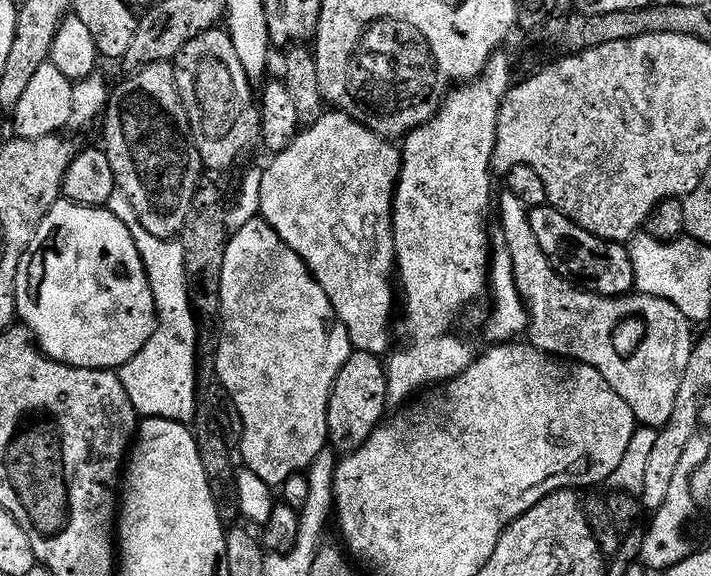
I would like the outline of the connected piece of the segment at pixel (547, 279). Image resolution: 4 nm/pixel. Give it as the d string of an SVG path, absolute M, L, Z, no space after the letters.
M507 190L499 193L503 251L512 260L514 282L528 310L527 343L598 370L630 406L637 425L659 430L670 420L678 386L692 357L694 336L684 327L684 315L670 302L653 296L597 296L569 282L552 269L549 253L540 245L529 209Z

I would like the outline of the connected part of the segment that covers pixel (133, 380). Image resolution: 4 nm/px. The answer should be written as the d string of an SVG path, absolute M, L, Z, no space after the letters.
M117 192L108 199L106 205L109 212L114 214L114 218L118 218L118 222L122 222L122 226L126 226L126 230L130 230L130 234L134 238L134 242L138 246L138 254L144 259L144 269L148 271L148 281L152 287L154 294L154 302L156 303L156 329L150 338L150 342L146 342L146 346L142 346L142 350L134 357L129 364L124 364L118 369L118 375L122 386L126 390L126 394L130 398L130 402L134 406L134 410L144 418L162 418L163 420L176 420L179 424L188 424L196 419L196 406L198 403L198 381L196 378L196 369L198 367L198 351L196 352L196 332L198 333L198 321L195 312L192 311L192 303L188 297L188 283L186 282L186 270L184 269L184 245L176 240L163 240L162 238L154 238L154 234L149 234L146 226L142 226L142 222L138 222L138 214L134 214L134 206L130 206L130 202L126 202L126 198L121 192Z

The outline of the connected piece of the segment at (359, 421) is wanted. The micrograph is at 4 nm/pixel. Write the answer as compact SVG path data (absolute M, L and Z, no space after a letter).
M353 351L334 382L328 403L327 443L332 452L347 454L358 451L370 438L373 430L380 427L386 414L384 408L388 405L388 383L384 377L384 364L381 359L371 352Z

